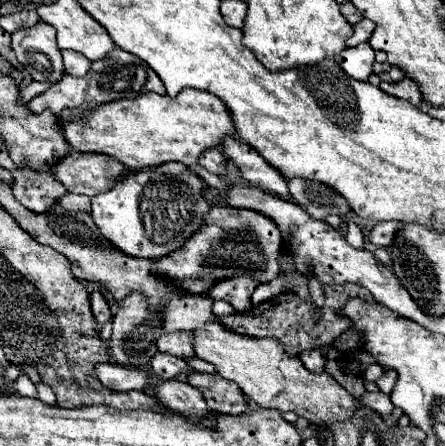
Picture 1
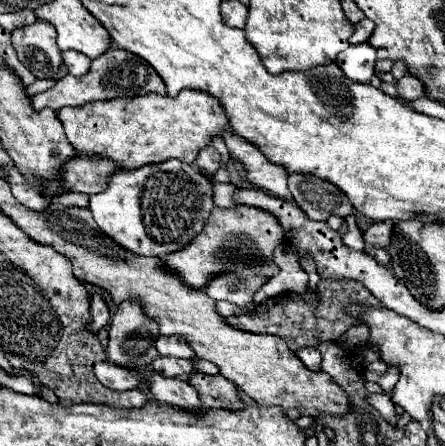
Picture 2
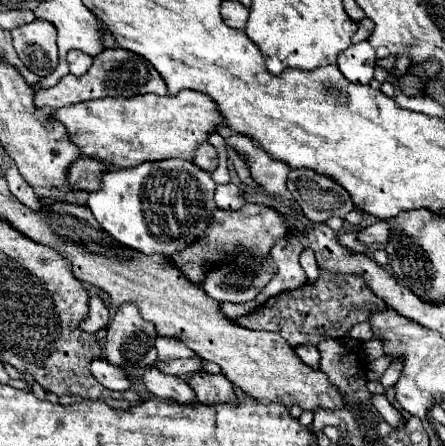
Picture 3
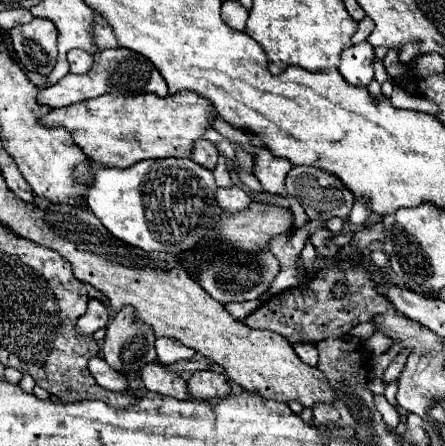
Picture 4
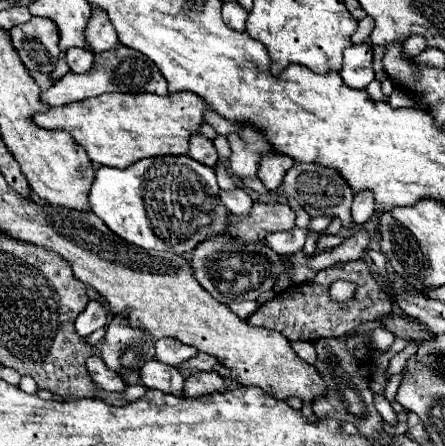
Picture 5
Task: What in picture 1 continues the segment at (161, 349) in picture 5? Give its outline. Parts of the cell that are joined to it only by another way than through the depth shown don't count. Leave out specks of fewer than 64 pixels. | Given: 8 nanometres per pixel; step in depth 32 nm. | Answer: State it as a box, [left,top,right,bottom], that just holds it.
[156,332,192,358]

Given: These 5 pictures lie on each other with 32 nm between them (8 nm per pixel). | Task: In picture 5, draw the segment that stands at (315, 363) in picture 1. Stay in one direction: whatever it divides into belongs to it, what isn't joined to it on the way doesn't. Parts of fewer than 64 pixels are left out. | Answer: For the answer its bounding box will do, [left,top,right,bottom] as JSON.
[292,340,316,364]

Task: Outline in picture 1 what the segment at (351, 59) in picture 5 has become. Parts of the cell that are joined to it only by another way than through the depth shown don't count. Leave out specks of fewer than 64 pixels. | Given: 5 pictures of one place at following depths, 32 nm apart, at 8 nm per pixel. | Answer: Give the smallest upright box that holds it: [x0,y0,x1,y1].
[336,42,374,82]

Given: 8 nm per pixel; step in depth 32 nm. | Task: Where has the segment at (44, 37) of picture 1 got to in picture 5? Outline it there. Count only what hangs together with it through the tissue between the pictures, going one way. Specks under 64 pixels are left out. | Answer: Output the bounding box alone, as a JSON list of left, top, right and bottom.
[10,16,60,72]

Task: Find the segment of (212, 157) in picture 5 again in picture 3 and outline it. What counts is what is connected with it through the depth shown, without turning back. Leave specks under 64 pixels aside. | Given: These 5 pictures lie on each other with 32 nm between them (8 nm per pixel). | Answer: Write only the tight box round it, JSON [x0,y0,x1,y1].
[194,142,218,172]

